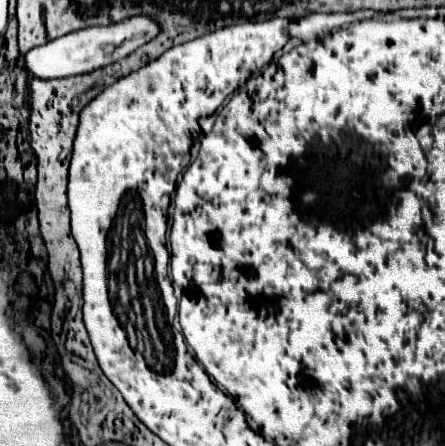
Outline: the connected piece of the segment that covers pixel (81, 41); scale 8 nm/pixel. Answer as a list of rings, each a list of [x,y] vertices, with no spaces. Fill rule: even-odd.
[[[137,15],[137,17],[125,19],[121,23],[107,25],[107,27],[89,27],[83,31],[73,31],[59,39],[53,39],[51,43],[45,43],[45,45],[39,45],[39,47],[33,47],[31,51],[27,51],[25,69],[35,79],[43,79],[43,81],[89,73],[89,71],[107,67],[107,65],[131,55],[131,51],[135,51],[137,47],[151,41],[157,33],[159,33],[157,23],[145,15]],[[115,49],[117,49],[117,53],[115,53]]]

